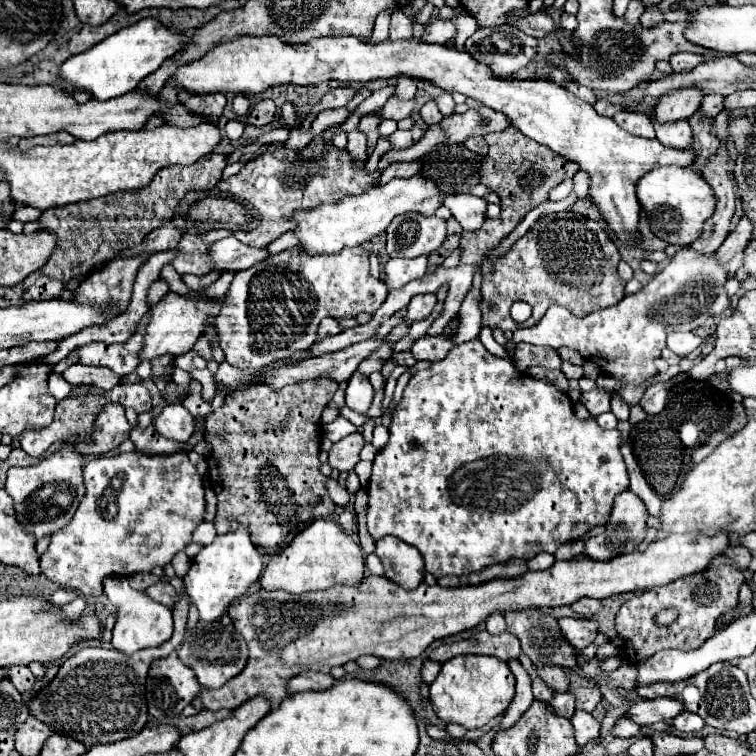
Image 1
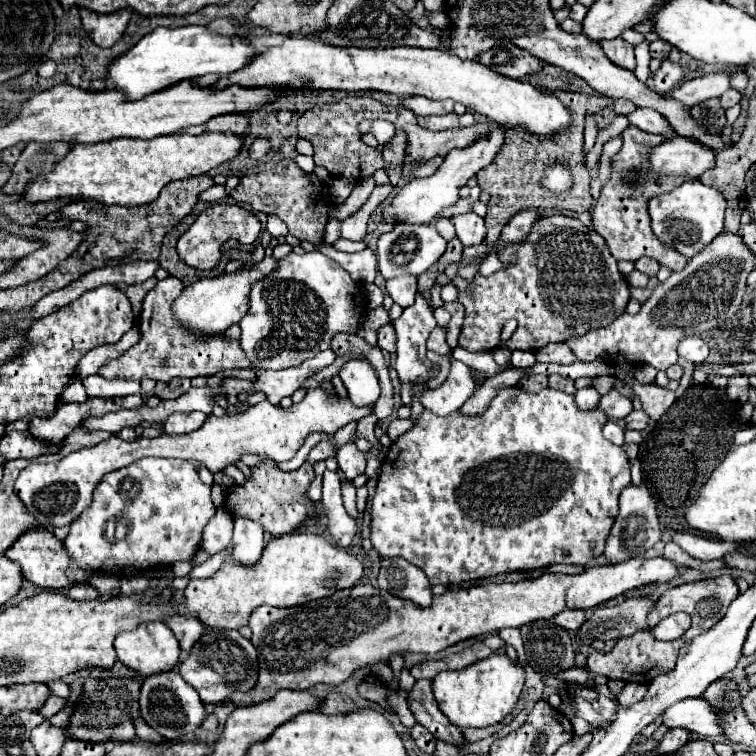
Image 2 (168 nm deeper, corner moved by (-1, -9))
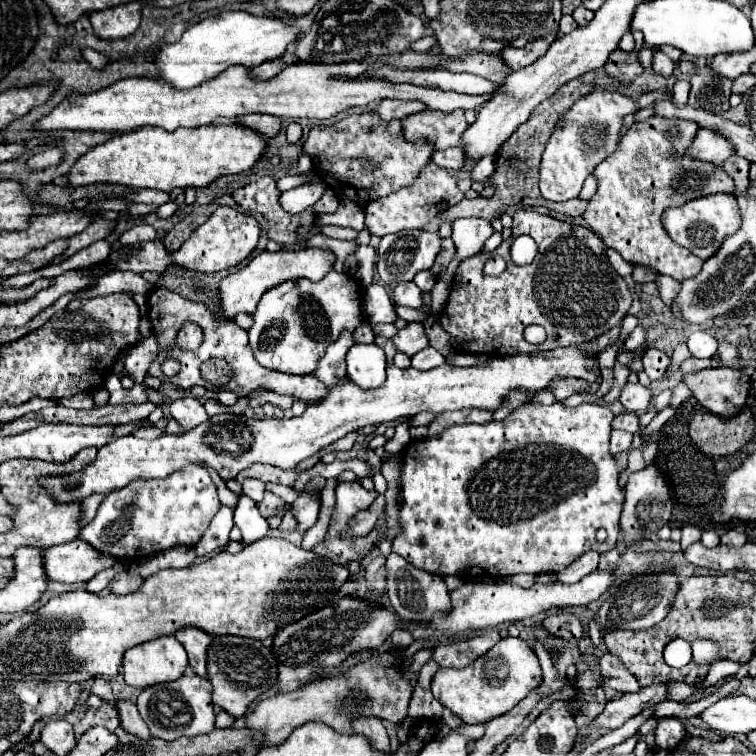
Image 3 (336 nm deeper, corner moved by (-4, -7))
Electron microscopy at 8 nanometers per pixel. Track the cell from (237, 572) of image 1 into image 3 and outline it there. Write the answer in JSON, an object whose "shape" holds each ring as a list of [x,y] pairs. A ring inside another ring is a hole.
{"shape":[[[241,496],[235,508],[235,526],[243,532],[243,542],[251,544],[269,532],[267,520],[259,514],[257,504],[249,496]]]}

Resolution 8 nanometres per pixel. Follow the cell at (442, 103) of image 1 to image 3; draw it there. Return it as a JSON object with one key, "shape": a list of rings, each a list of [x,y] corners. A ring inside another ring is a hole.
{"shape":[[[381,100],[373,112],[379,114],[383,120],[393,120],[393,118],[403,118],[403,116],[409,116],[409,114],[415,114],[419,110],[425,110],[427,106],[425,104],[419,104],[415,100]]]}

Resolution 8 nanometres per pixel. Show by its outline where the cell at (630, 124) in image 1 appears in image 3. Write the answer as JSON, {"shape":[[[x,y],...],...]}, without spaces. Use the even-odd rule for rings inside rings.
{"shape":[[[651,116],[631,124],[623,134],[617,152],[593,170],[597,192],[583,212],[589,228],[627,262],[649,266],[653,272],[671,276],[679,282],[695,278],[703,260],[669,238],[661,224],[661,214],[671,206],[681,206],[701,196],[735,192],[733,178],[721,166],[687,156],[697,132],[699,124],[683,118]]]}

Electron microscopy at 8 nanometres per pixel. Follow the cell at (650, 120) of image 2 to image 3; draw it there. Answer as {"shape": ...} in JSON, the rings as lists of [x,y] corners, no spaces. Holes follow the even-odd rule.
{"shape":[[[595,88],[591,94],[577,100],[567,112],[563,112],[563,116],[559,118],[559,126],[553,130],[543,152],[539,182],[541,194],[553,202],[577,198],[585,178],[603,158],[607,158],[617,149],[623,120],[635,110],[637,106],[629,96]]]}

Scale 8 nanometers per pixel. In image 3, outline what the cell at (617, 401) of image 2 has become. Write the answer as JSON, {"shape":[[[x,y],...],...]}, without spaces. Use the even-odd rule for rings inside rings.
{"shape":[[[637,382],[637,384],[627,384],[623,388],[619,400],[625,406],[625,410],[629,410],[629,412],[645,412],[651,406],[653,394],[647,386],[641,386]]]}

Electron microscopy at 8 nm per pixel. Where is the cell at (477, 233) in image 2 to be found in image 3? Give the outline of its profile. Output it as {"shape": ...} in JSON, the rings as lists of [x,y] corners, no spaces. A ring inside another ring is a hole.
{"shape":[[[459,218],[453,222],[453,242],[457,248],[455,258],[461,262],[479,253],[486,240],[493,234],[491,224],[483,218]]]}

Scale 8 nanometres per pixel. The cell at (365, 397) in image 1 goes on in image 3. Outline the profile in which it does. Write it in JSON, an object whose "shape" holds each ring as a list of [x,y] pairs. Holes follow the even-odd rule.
{"shape":[[[355,344],[347,352],[347,376],[363,390],[375,390],[385,380],[385,352],[377,344]]]}

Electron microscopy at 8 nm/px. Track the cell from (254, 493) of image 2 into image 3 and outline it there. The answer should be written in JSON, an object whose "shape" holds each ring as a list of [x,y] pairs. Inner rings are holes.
{"shape":[[[265,492],[265,498],[263,498],[263,502],[259,502],[259,504],[257,504],[259,512],[261,512],[265,518],[273,516],[273,514],[275,514],[277,510],[281,510],[283,506],[285,506],[285,502],[283,502],[279,496],[271,494],[271,492]]]}

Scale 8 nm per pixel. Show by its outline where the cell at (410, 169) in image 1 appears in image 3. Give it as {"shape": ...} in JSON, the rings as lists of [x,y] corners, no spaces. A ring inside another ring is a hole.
{"shape":[[[447,148],[447,150],[439,150],[433,154],[433,162],[443,168],[449,168],[449,170],[463,170],[465,160],[467,160],[467,156],[465,156],[463,148]]]}

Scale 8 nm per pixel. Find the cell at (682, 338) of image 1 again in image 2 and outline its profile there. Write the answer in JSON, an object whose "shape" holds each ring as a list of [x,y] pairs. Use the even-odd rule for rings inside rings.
{"shape":[[[688,336],[684,338],[680,344],[678,344],[678,356],[684,358],[684,360],[690,360],[694,362],[696,366],[698,364],[704,364],[706,362],[706,356],[708,356],[708,346],[702,338],[698,336]]]}

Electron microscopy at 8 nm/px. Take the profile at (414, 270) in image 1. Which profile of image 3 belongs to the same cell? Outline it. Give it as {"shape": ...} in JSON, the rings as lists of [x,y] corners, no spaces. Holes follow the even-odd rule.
{"shape":[[[415,282],[397,284],[393,290],[393,302],[397,306],[409,306],[409,308],[421,308],[421,290],[415,286]]]}

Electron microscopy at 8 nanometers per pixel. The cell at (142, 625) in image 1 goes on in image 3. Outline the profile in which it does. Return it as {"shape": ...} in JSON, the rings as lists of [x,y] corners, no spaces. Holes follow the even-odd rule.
{"shape":[[[163,636],[125,652],[123,678],[131,688],[173,682],[187,668],[187,652],[175,636]]]}

